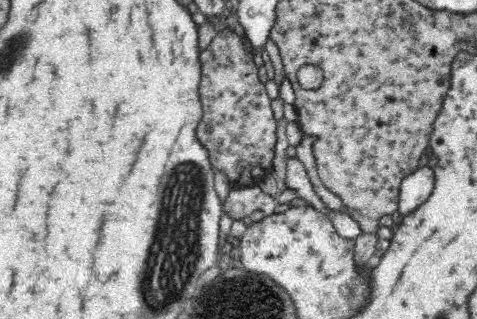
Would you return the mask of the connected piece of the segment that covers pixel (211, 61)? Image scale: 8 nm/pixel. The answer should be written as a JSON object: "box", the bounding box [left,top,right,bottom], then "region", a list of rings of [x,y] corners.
{"box":[196,30,276,187],"region":[[[231,30],[218,32],[200,54],[198,91],[202,119],[196,128],[197,139],[209,153],[214,171],[226,173],[235,187],[256,186],[273,167],[276,145],[276,120],[270,108],[271,99],[258,78],[253,53]]]}

